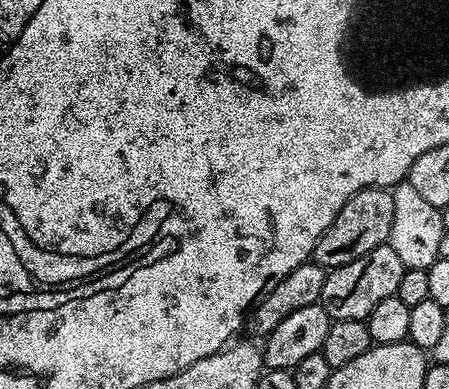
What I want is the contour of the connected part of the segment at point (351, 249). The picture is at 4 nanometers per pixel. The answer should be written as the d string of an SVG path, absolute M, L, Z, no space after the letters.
M366 188L353 194L345 202L345 206L341 206L341 214L333 218L329 230L321 234L313 253L314 262L326 270L340 268L353 262L353 258L361 258L369 254L369 250L388 243L393 210L393 198L386 188Z

